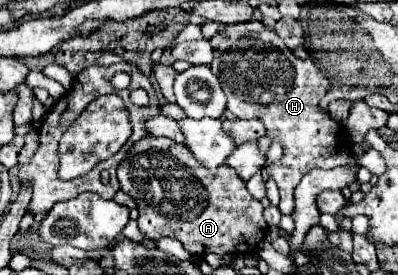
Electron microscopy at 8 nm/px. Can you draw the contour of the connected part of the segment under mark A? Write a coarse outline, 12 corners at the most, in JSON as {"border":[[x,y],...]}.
{"border":[[145,136],[117,168],[139,230],[253,252],[263,206],[229,166]]}

